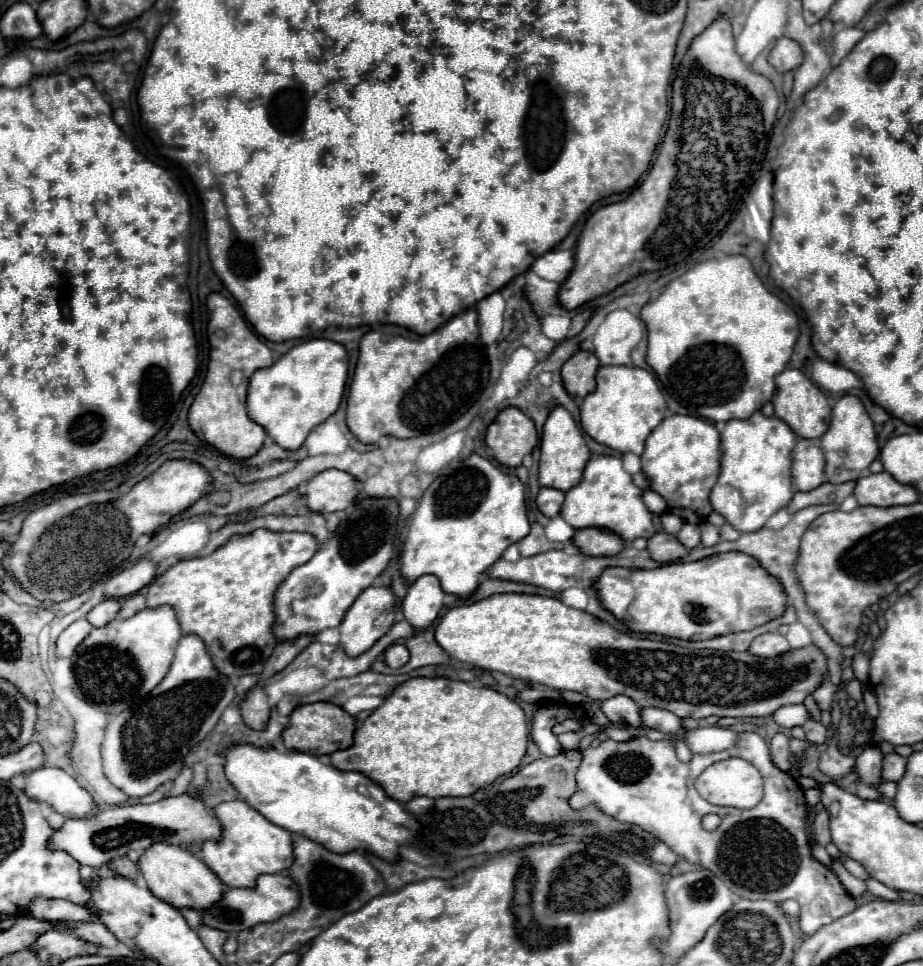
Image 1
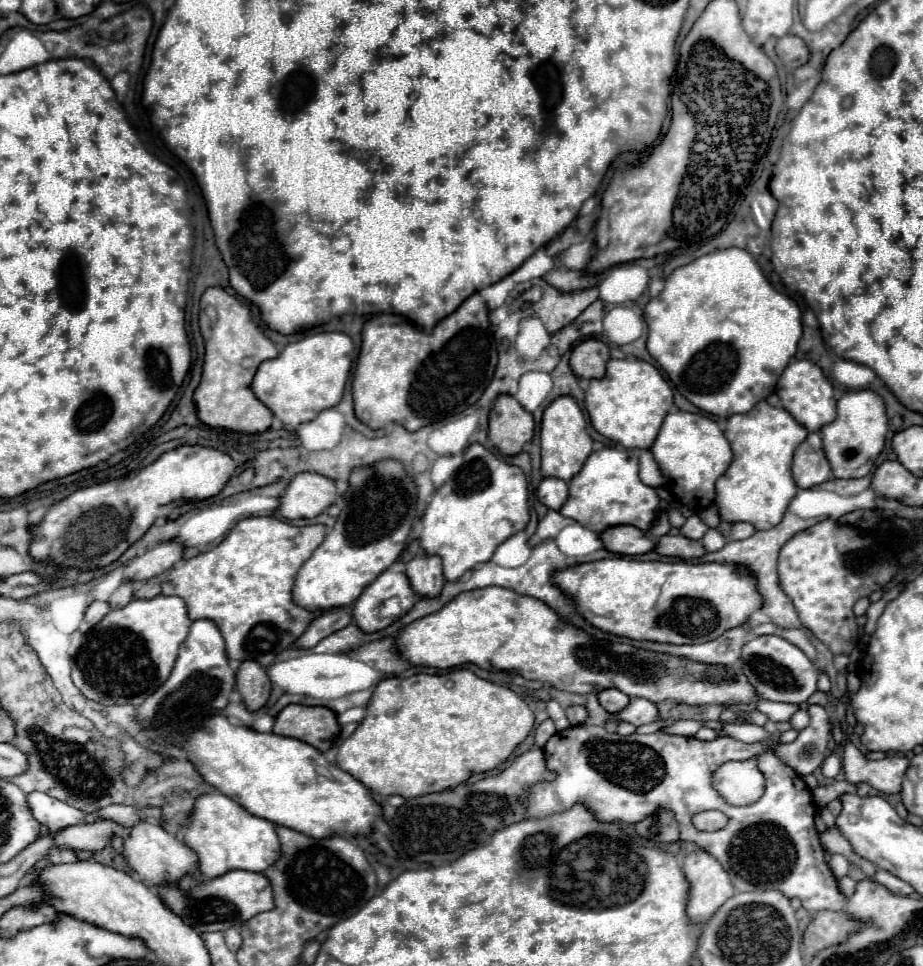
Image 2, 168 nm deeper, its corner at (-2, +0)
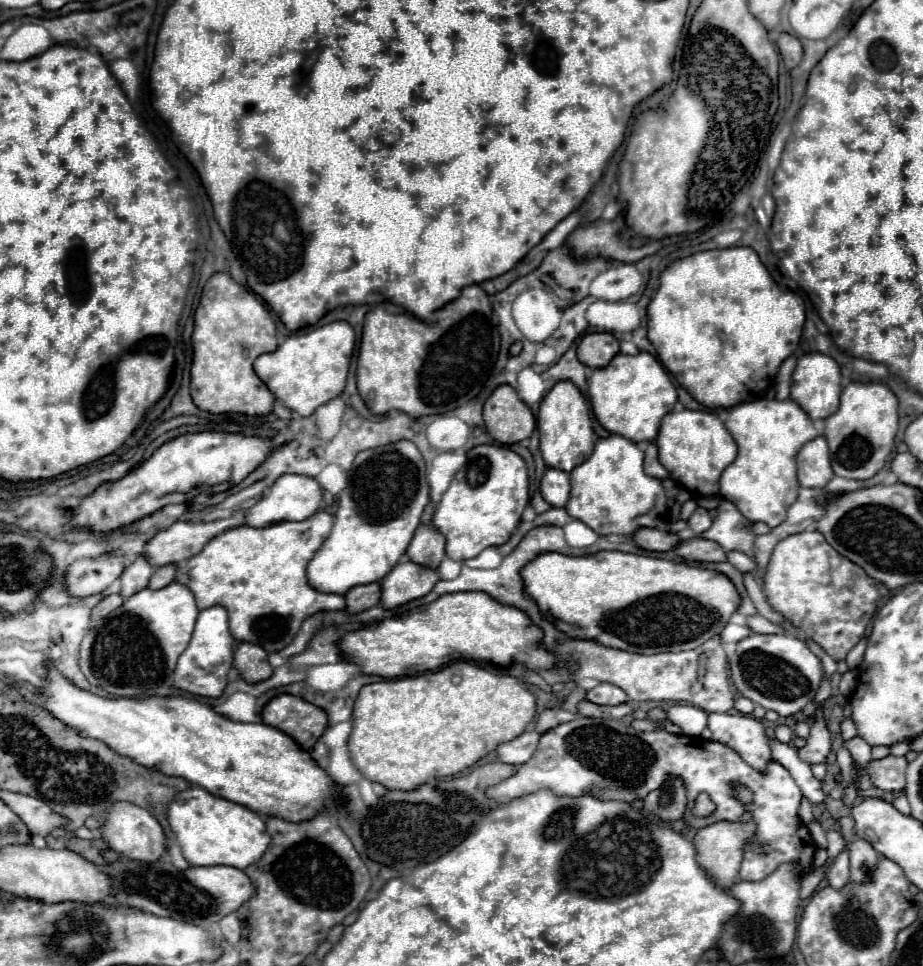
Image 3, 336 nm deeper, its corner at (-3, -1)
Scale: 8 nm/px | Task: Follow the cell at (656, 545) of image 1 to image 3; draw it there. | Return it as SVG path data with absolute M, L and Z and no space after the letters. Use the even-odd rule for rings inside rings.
M706 538L684 540L674 548L674 552L690 562L724 562L726 560L724 550L716 542Z

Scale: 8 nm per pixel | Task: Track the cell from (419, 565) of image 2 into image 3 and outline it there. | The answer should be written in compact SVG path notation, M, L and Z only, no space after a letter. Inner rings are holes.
M420 524L406 554L422 566L440 566L444 560L444 536L432 524Z

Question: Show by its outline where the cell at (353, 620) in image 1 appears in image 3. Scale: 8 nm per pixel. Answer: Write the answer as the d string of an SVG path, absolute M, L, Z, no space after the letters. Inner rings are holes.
M400 562L380 582L382 584L380 606L398 608L410 600L416 600L428 594L438 580L440 574L436 568L420 566L416 562Z

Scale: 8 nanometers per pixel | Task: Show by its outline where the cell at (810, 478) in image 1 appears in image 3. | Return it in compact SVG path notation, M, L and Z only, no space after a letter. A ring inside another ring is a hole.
M822 436L806 442L798 452L796 460L798 460L798 482L804 488L824 488L834 478L828 444Z

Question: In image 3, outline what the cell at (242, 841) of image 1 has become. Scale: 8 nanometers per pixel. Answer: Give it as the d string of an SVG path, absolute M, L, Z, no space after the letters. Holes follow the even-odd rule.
M200 786L186 788L174 796L168 806L170 828L182 846L184 858L192 866L236 866L248 868L256 858L262 858L268 848L268 832L264 830L264 818L242 804L212 796Z

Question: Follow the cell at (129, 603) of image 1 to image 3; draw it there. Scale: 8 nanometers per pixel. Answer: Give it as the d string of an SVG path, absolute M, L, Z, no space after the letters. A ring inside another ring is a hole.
M176 564L160 566L160 568L154 570L148 586L168 586L168 582L174 580L174 574L176 574Z

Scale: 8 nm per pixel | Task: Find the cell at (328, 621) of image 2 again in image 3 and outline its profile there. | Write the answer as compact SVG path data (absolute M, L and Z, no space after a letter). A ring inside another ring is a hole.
M372 582L372 584L354 586L352 590L346 592L346 598L348 598L346 610L350 614L356 614L360 610L366 610L368 606L376 606L380 602L380 584L378 582Z

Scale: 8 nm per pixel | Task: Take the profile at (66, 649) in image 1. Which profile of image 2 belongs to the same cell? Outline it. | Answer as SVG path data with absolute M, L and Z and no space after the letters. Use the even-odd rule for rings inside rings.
M101 601L93 603L93 605L87 609L87 613L85 613L85 617L83 617L81 625L79 625L79 631L81 631L81 633L87 633L87 631L89 631L91 627L95 627L109 611L111 611L111 607L109 607L107 603L101 603Z

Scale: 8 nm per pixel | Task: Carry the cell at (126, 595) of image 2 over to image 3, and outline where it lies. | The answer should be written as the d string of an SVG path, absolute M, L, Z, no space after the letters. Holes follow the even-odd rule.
M138 554L136 560L130 566L126 566L122 572L120 594L124 594L124 598L128 598L128 594L136 594L136 590L142 590L144 586L148 586L152 572L154 572L154 566L148 562L148 558L144 554Z

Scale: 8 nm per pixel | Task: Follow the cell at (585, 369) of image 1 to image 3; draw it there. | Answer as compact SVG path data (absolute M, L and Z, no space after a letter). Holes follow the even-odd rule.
M592 332L578 344L578 358L590 368L604 368L620 352L620 342L608 332Z

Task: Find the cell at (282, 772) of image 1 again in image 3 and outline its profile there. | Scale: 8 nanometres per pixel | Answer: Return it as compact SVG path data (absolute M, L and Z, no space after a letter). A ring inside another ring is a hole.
M52 662L46 664L46 684L40 688L32 688L26 684L10 684L18 690L18 694L44 710L48 710L54 718L76 730L84 738L94 738L104 742L110 750L120 756L130 758L132 762L162 772L166 776L180 776L190 784L196 784L210 794L242 804L258 814L280 814L280 818L292 818L292 822L300 822L300 818L308 818L308 814L316 814L316 810L324 810L324 802L328 796L336 794L336 784L328 778L328 774L310 758L306 750L288 738L288 734L266 726L266 724L242 724L234 722L218 712L214 712L208 704L198 700L190 700L184 696L150 696L150 698L104 698L90 690L78 688L64 674L60 674Z

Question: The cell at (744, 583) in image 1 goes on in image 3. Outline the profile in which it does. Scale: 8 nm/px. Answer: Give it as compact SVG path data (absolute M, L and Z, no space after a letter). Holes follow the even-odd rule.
M602 550L588 556L542 552L520 570L520 576L524 582L524 592L538 604L544 616L550 614L554 618L568 638L592 640L608 648L636 654L680 652L696 648L718 636L740 604L738 590L720 572L688 566L684 562L670 562L654 556L614 550Z

